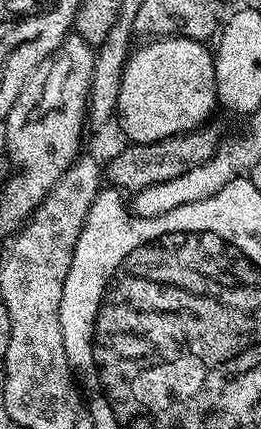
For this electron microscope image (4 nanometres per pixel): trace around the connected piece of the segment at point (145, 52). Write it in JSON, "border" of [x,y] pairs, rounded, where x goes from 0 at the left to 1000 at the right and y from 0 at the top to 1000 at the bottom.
{"border":[[[609,84],[552,98],[563,100],[536,117],[517,112],[498,119],[460,177],[460,210],[448,214],[441,273],[452,275],[490,333],[586,336],[667,312],[759,303],[831,254],[824,138],[812,119],[793,119],[774,96],[682,84]]]}

